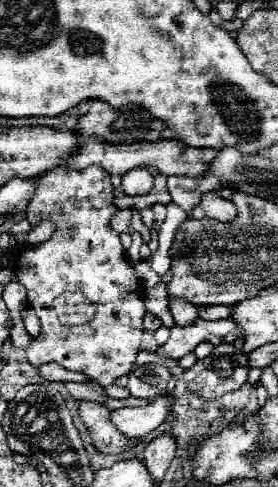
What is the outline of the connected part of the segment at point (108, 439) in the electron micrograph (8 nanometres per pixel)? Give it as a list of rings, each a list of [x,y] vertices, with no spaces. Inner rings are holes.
[[[80,402],[80,418],[88,428],[96,450],[100,450],[102,454],[126,454],[136,446],[138,438],[130,438],[118,432],[118,428],[110,420],[110,412],[112,410],[102,406],[100,402]]]

